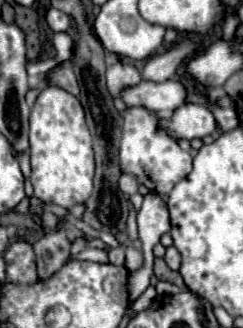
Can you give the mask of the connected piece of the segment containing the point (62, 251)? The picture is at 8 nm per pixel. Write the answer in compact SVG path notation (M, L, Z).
M58 230L58 232L42 236L34 244L34 252L36 252L38 280L52 278L70 256L70 242L68 242L66 232Z

